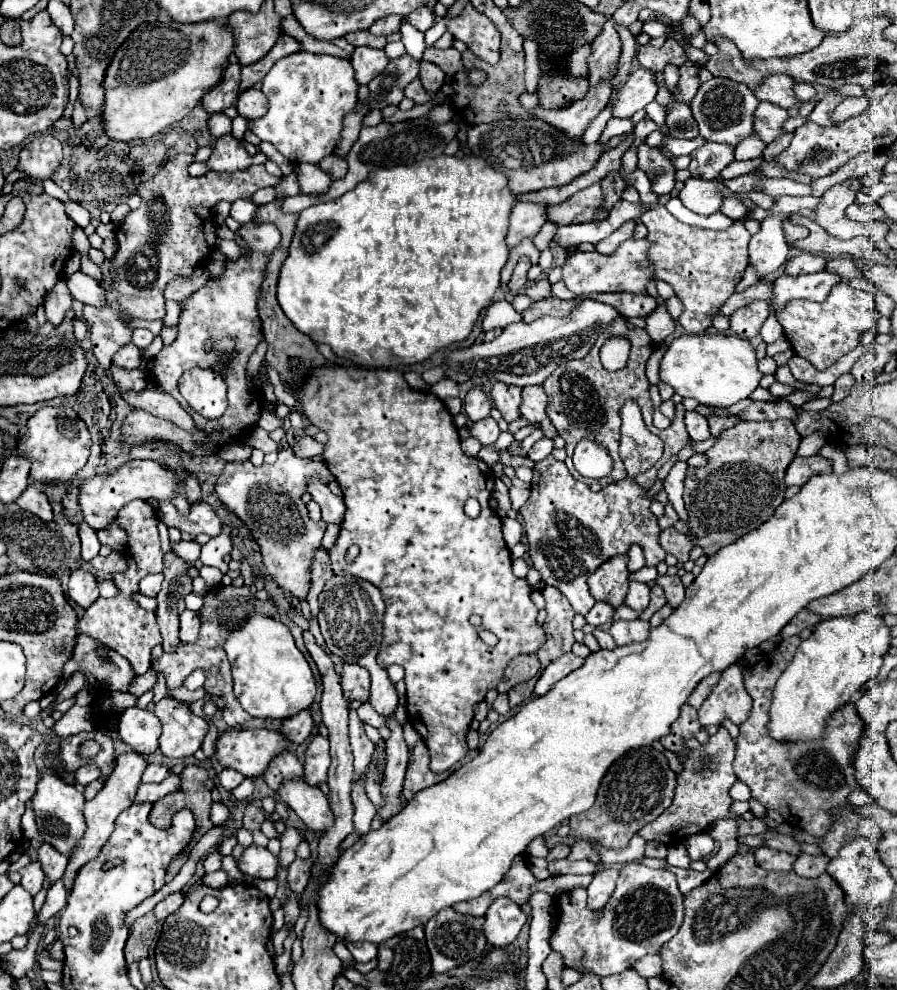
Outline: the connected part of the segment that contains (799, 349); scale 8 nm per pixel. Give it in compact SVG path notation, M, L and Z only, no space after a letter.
M840 282L832 288L830 296L824 302L792 300L786 304L786 308L782 308L782 312L776 312L776 320L784 328L784 336L792 344L794 354L806 358L814 368L826 370L838 358L858 346L860 334L876 324L878 310L870 294Z

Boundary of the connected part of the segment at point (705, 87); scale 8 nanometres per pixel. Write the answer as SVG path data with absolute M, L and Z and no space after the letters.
M712 78L698 88L690 108L700 126L700 134L708 142L724 142L730 146L738 146L744 138L748 138L754 132L752 114L758 104L760 100L744 84L728 78L718 78L718 80Z

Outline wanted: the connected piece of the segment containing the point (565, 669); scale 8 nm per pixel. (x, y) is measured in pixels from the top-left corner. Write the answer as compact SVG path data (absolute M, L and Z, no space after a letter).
M572 652L560 656L560 658L556 658L556 660L552 660L552 662L544 668L542 676L538 678L536 688L534 688L534 694L536 694L536 696L544 696L558 680L562 680L566 674L570 674L570 672L576 670L576 668L580 668L582 664L584 664L584 658L578 658L578 656L574 656Z

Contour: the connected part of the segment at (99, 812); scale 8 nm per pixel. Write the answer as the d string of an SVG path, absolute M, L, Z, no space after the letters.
M128 750L126 754L122 754L122 756L116 758L116 768L114 768L114 772L110 774L108 782L104 784L104 788L94 796L94 804L92 804L92 800L86 802L86 808L84 808L86 832L84 832L82 840L78 840L78 848L74 848L74 852L70 854L66 872L64 872L64 876L62 876L64 886L66 886L66 892L70 892L72 882L74 882L74 878L76 878L78 870L80 870L86 862L90 862L92 858L96 858L98 852L102 850L102 846L106 844L106 840L110 838L110 834L112 834L112 830L114 830L114 822L116 822L118 814L120 814L122 810L126 810L126 808L130 808L130 804L132 804L132 800L134 800L134 794L136 794L136 790L138 790L138 786L140 786L142 772L146 770L146 766L148 766L148 762L146 762L144 756L140 756L140 754L132 752L132 750Z

